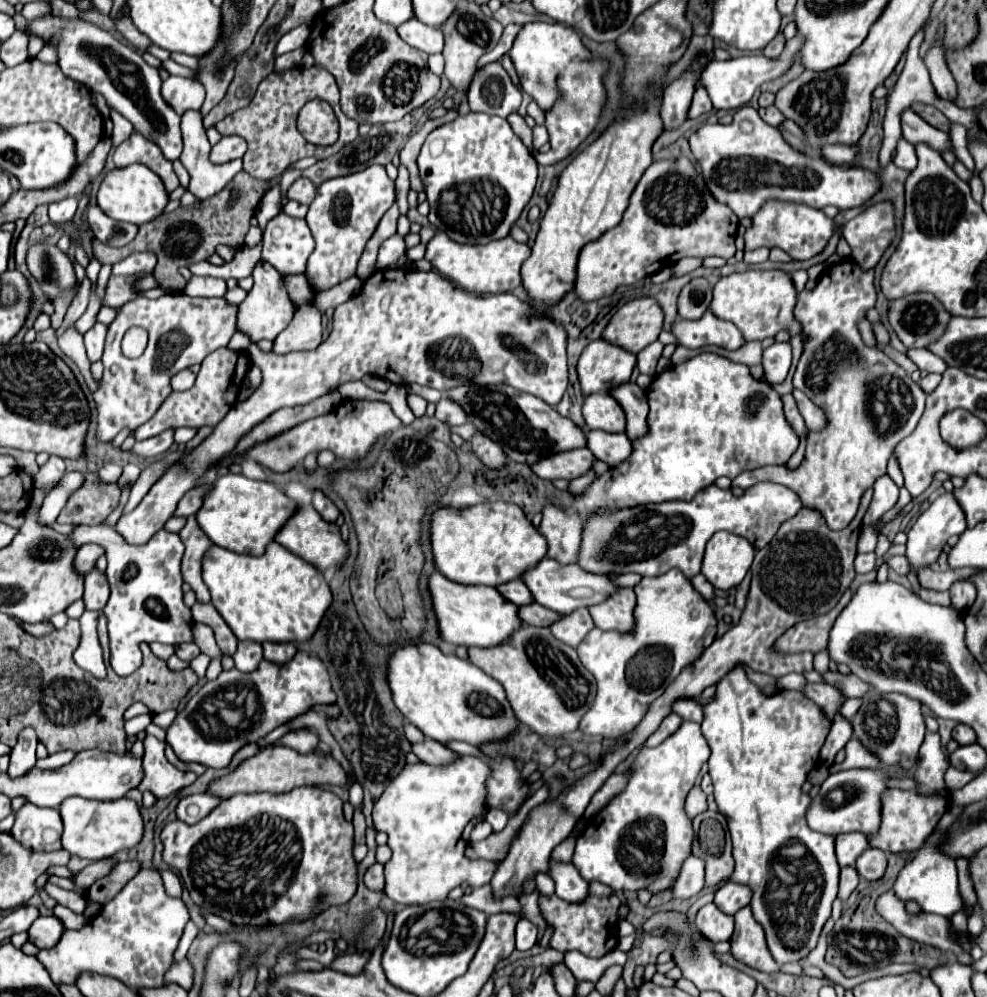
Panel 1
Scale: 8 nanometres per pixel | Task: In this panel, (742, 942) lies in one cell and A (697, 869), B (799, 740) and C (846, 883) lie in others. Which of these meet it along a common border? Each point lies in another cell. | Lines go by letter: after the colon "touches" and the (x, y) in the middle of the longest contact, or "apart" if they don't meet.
A: apart
B: touches (763, 936)
C: apart

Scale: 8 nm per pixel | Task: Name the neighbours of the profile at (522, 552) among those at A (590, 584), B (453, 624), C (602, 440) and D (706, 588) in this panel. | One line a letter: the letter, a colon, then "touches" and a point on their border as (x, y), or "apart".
A: touches (532, 566)
B: touches (462, 583)
C: apart
D: apart

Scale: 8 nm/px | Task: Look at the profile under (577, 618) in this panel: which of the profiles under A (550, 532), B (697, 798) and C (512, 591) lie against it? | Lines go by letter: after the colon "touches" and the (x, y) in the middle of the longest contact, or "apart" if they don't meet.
A: apart
B: apart
C: apart

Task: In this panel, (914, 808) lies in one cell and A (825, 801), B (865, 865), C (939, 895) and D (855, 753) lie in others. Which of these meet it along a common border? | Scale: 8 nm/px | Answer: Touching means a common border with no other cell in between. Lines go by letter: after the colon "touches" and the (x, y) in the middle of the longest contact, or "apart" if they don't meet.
A: touches (879, 811)
B: touches (878, 849)
C: touches (934, 829)
D: apart

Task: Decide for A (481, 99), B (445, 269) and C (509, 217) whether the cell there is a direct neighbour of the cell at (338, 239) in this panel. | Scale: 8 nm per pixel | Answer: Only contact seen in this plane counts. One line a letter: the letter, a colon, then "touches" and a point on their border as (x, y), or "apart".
A: apart
B: apart
C: apart

